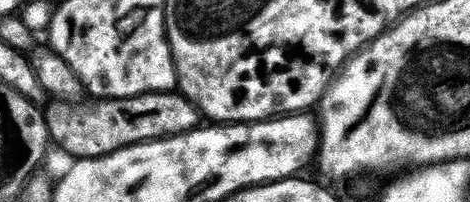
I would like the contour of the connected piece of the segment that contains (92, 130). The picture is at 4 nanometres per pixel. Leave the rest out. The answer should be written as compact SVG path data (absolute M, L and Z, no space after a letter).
M177 91L145 93L142 97L93 99L90 105L58 99L52 104L50 109L44 110L52 144L81 161L101 161L132 145L145 145L148 141L161 141L164 137L181 139L199 125L199 110Z

